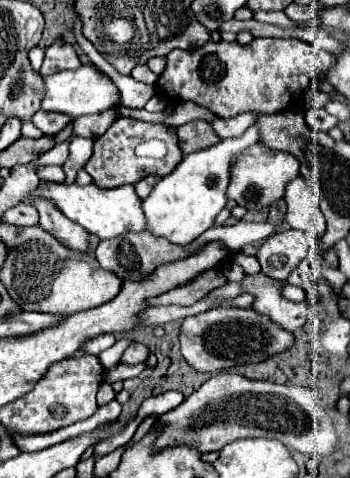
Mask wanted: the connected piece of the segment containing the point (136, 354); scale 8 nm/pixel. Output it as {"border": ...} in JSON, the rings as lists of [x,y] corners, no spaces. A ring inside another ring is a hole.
{"border":[[[132,343],[132,345],[124,351],[124,355],[122,355],[122,363],[128,363],[128,365],[142,363],[142,361],[146,361],[148,353],[150,353],[150,351],[148,351],[146,345],[142,345],[142,343]]]}

